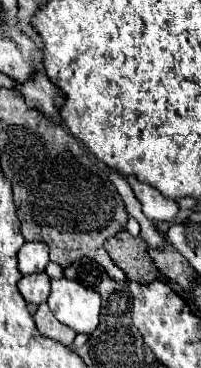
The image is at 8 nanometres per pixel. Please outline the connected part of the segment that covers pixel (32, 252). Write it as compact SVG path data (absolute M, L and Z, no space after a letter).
M23 243L17 253L21 275L41 273L49 263L49 247L45 243Z

